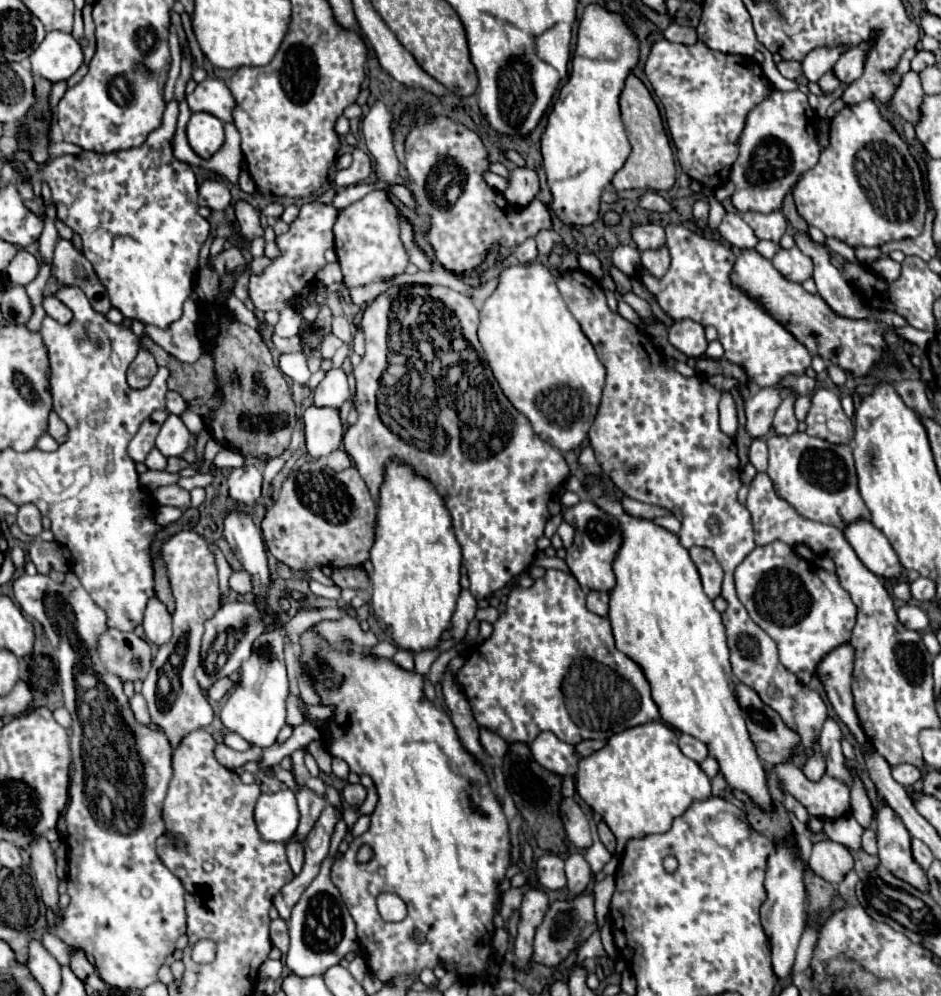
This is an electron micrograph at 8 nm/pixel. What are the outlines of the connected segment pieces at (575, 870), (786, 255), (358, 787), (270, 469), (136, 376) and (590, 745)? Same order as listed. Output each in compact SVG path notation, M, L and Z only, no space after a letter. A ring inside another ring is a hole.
M571 854L565 860L565 874L567 874L567 886L571 890L571 896L581 894L587 884L593 880L591 878L591 868L587 864L587 860L583 858L583 854Z
M791 248L791 250L779 250L773 256L773 266L791 282L801 284L803 280L807 280L813 274L813 264L807 256L803 256L799 252L799 248Z
M347 784L343 790L343 800L351 806L361 806L367 796L367 788L363 784Z
M287 449L281 456L270 460L267 463L267 465L264 467L262 496L265 496L269 492L272 479L275 477L277 472L281 470L285 462L287 462L291 458L292 455L293 455L293 452L290 449Z
M141 347L127 370L127 382L131 388L145 388L155 376L155 372L157 372L157 362L153 354L149 354Z
M583 740L583 742L579 742L575 748L577 748L577 752L579 752L581 756L589 756L589 754L601 750L603 746L605 746L605 740Z

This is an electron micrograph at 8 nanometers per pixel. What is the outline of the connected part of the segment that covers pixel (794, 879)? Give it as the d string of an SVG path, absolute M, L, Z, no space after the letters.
M785 844L777 846L767 860L765 876L767 900L761 904L761 924L771 942L771 964L777 978L787 978L793 970L795 952L805 930L805 886L803 886L803 862L795 858Z

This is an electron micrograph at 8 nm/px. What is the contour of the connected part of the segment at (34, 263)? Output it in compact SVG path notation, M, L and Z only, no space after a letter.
M25 248L17 252L17 256L9 262L9 278L15 282L15 284L21 284L21 286L27 286L31 280L35 280L37 272L39 272L39 260L27 252Z

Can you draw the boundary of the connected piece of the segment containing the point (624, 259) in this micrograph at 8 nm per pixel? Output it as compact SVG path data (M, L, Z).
M617 246L613 250L613 266L617 266L621 272L627 276L637 276L641 272L641 260L639 260L639 250L631 246Z

